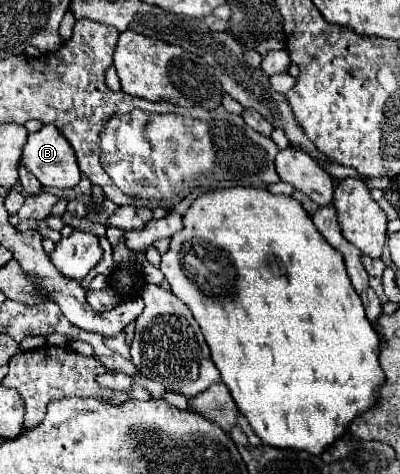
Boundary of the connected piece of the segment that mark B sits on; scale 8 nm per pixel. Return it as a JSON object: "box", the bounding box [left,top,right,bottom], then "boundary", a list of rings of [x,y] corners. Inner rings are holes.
{"box":[22,125,80,189],"boundary":[[[44,125],[40,131],[28,135],[28,141],[26,141],[24,153],[22,153],[22,163],[44,187],[66,189],[66,187],[76,187],[80,181],[80,169],[78,169],[74,149],[70,147],[70,143],[60,135],[60,131],[54,125]]]}

